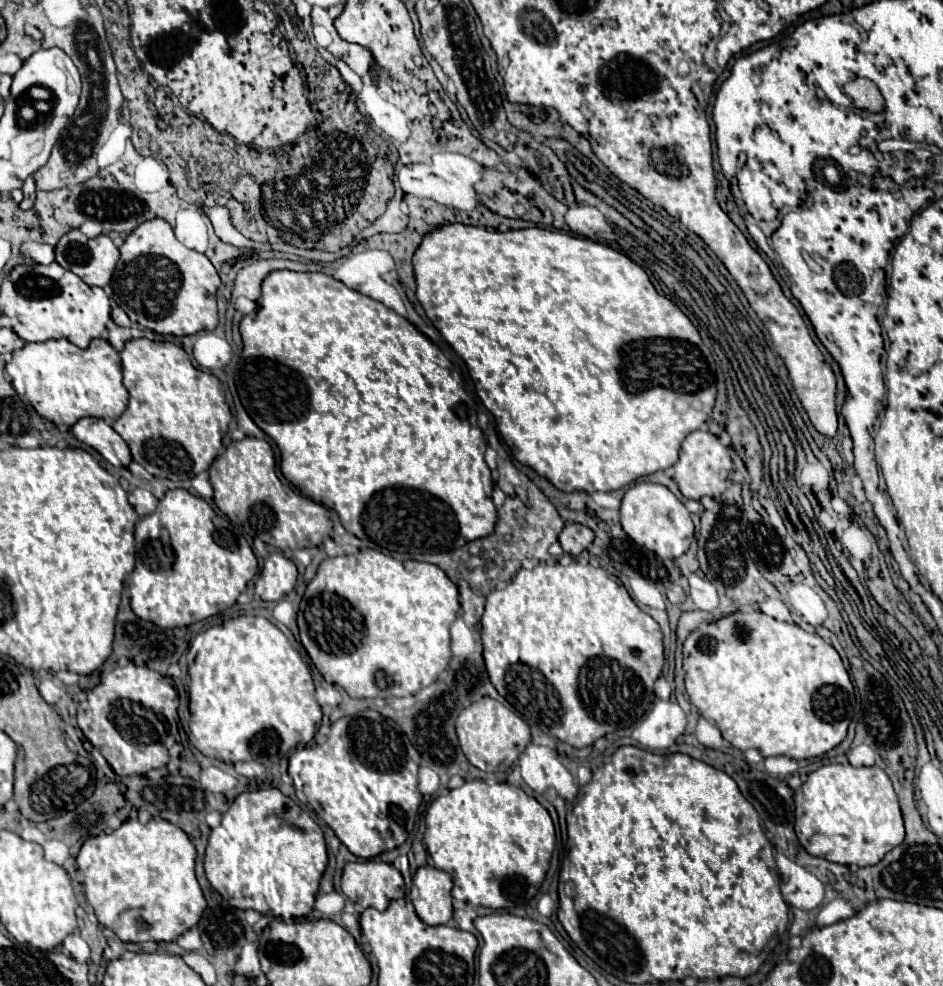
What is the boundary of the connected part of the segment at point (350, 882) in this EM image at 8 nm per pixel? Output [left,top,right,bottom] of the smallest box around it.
[341,860,403,910]

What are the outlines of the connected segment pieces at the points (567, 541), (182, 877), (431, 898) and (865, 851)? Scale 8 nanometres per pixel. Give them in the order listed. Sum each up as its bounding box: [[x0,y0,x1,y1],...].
[[559,522,595,556],[77,818,207,942],[409,866,453,926],[795,764,905,866]]

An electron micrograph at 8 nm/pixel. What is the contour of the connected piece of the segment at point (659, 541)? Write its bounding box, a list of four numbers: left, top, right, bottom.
[621,482,693,558]

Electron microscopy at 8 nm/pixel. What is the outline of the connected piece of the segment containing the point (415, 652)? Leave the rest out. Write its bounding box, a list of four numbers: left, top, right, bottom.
[297,548,475,698]

